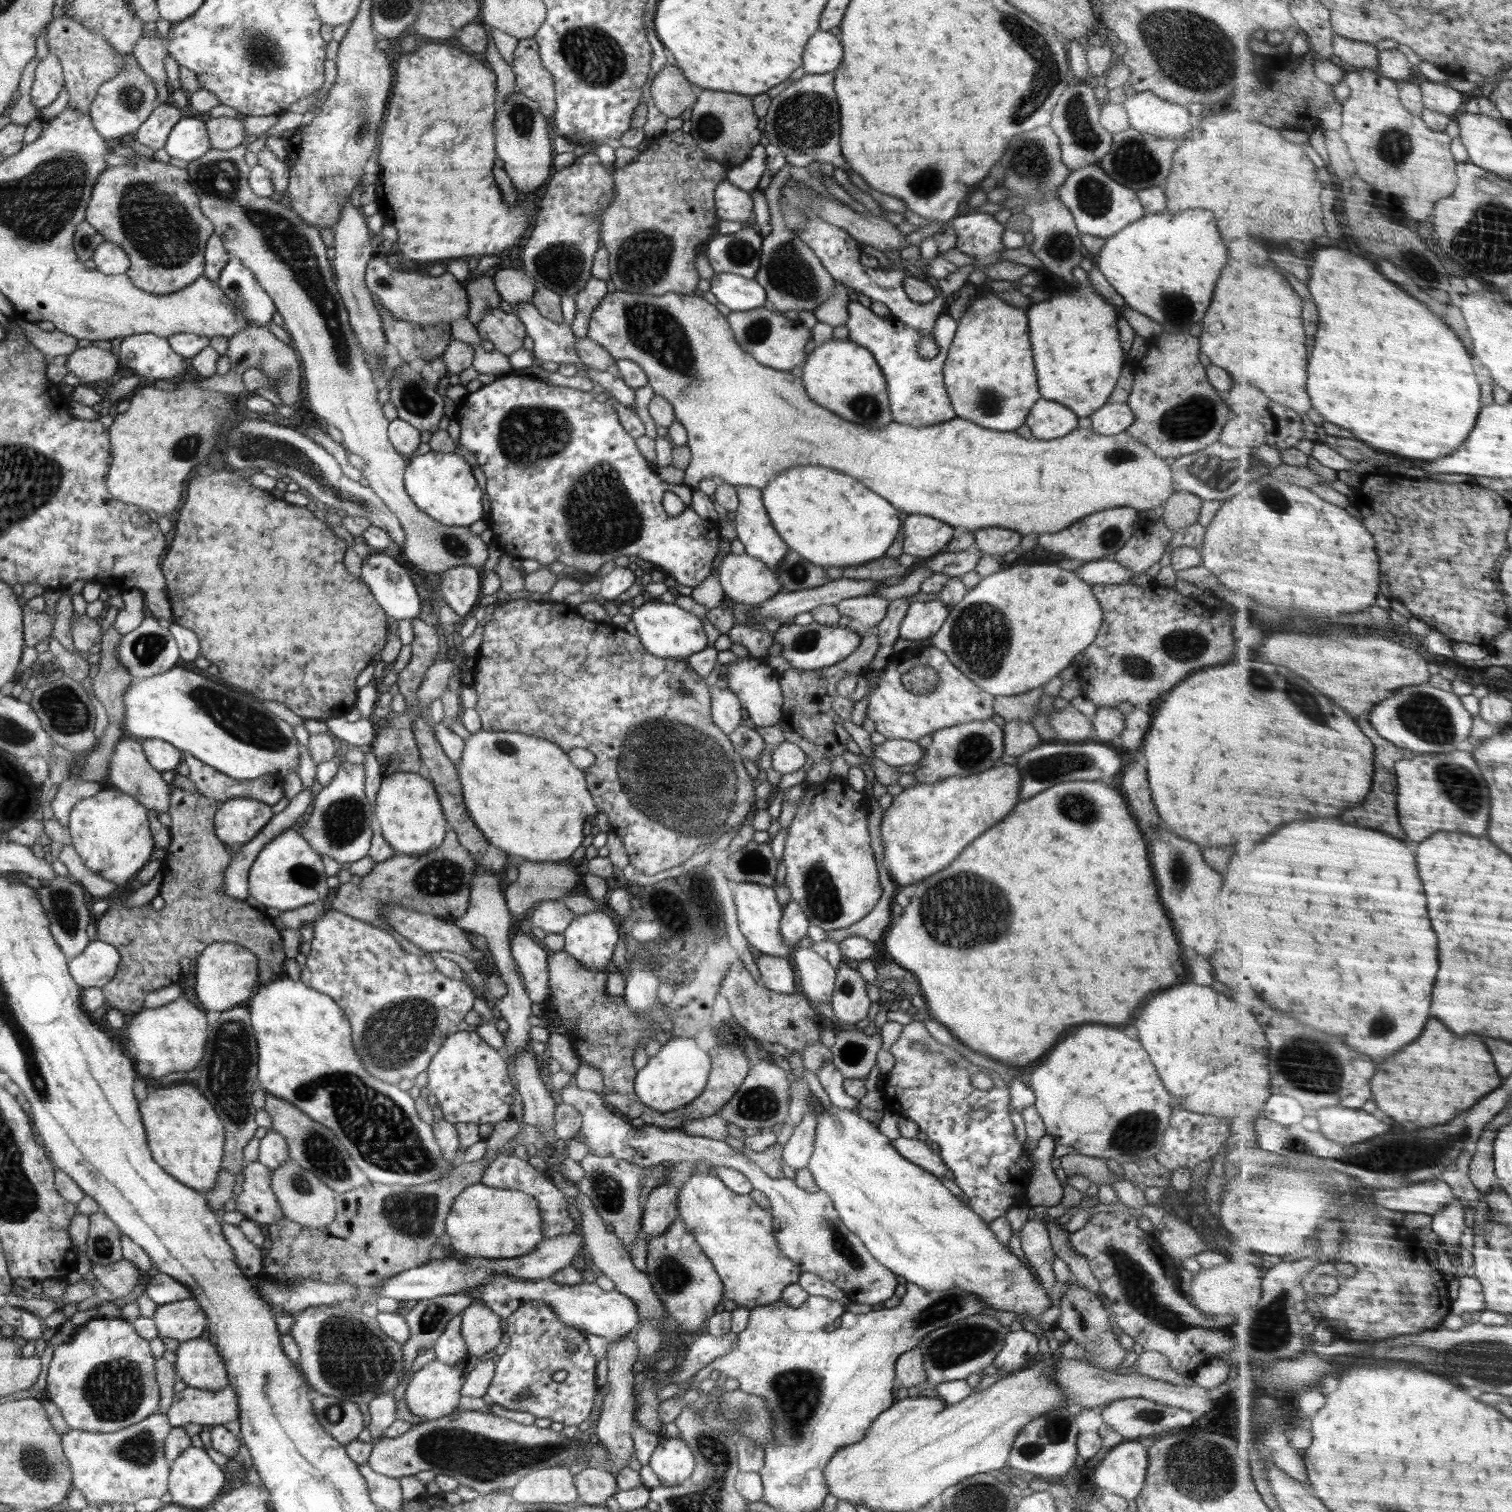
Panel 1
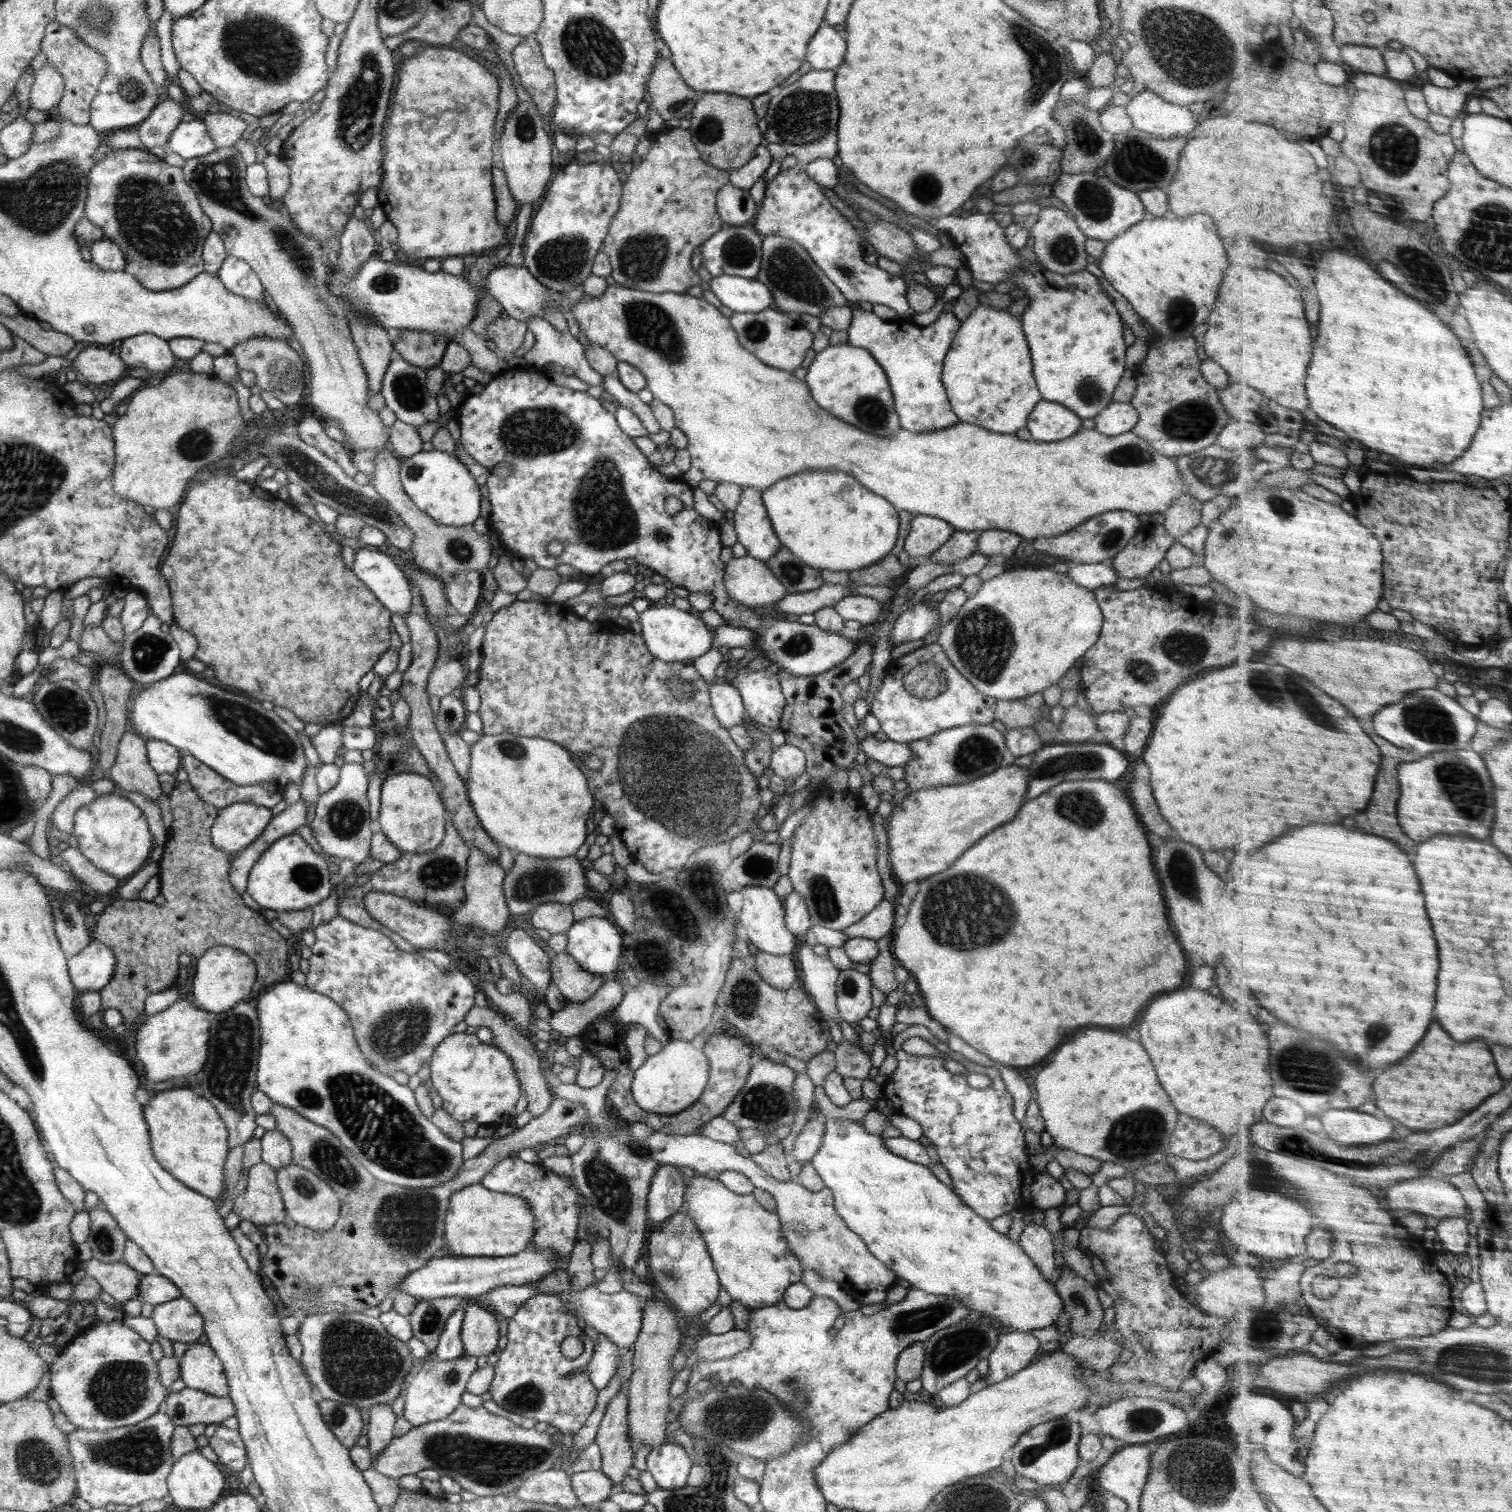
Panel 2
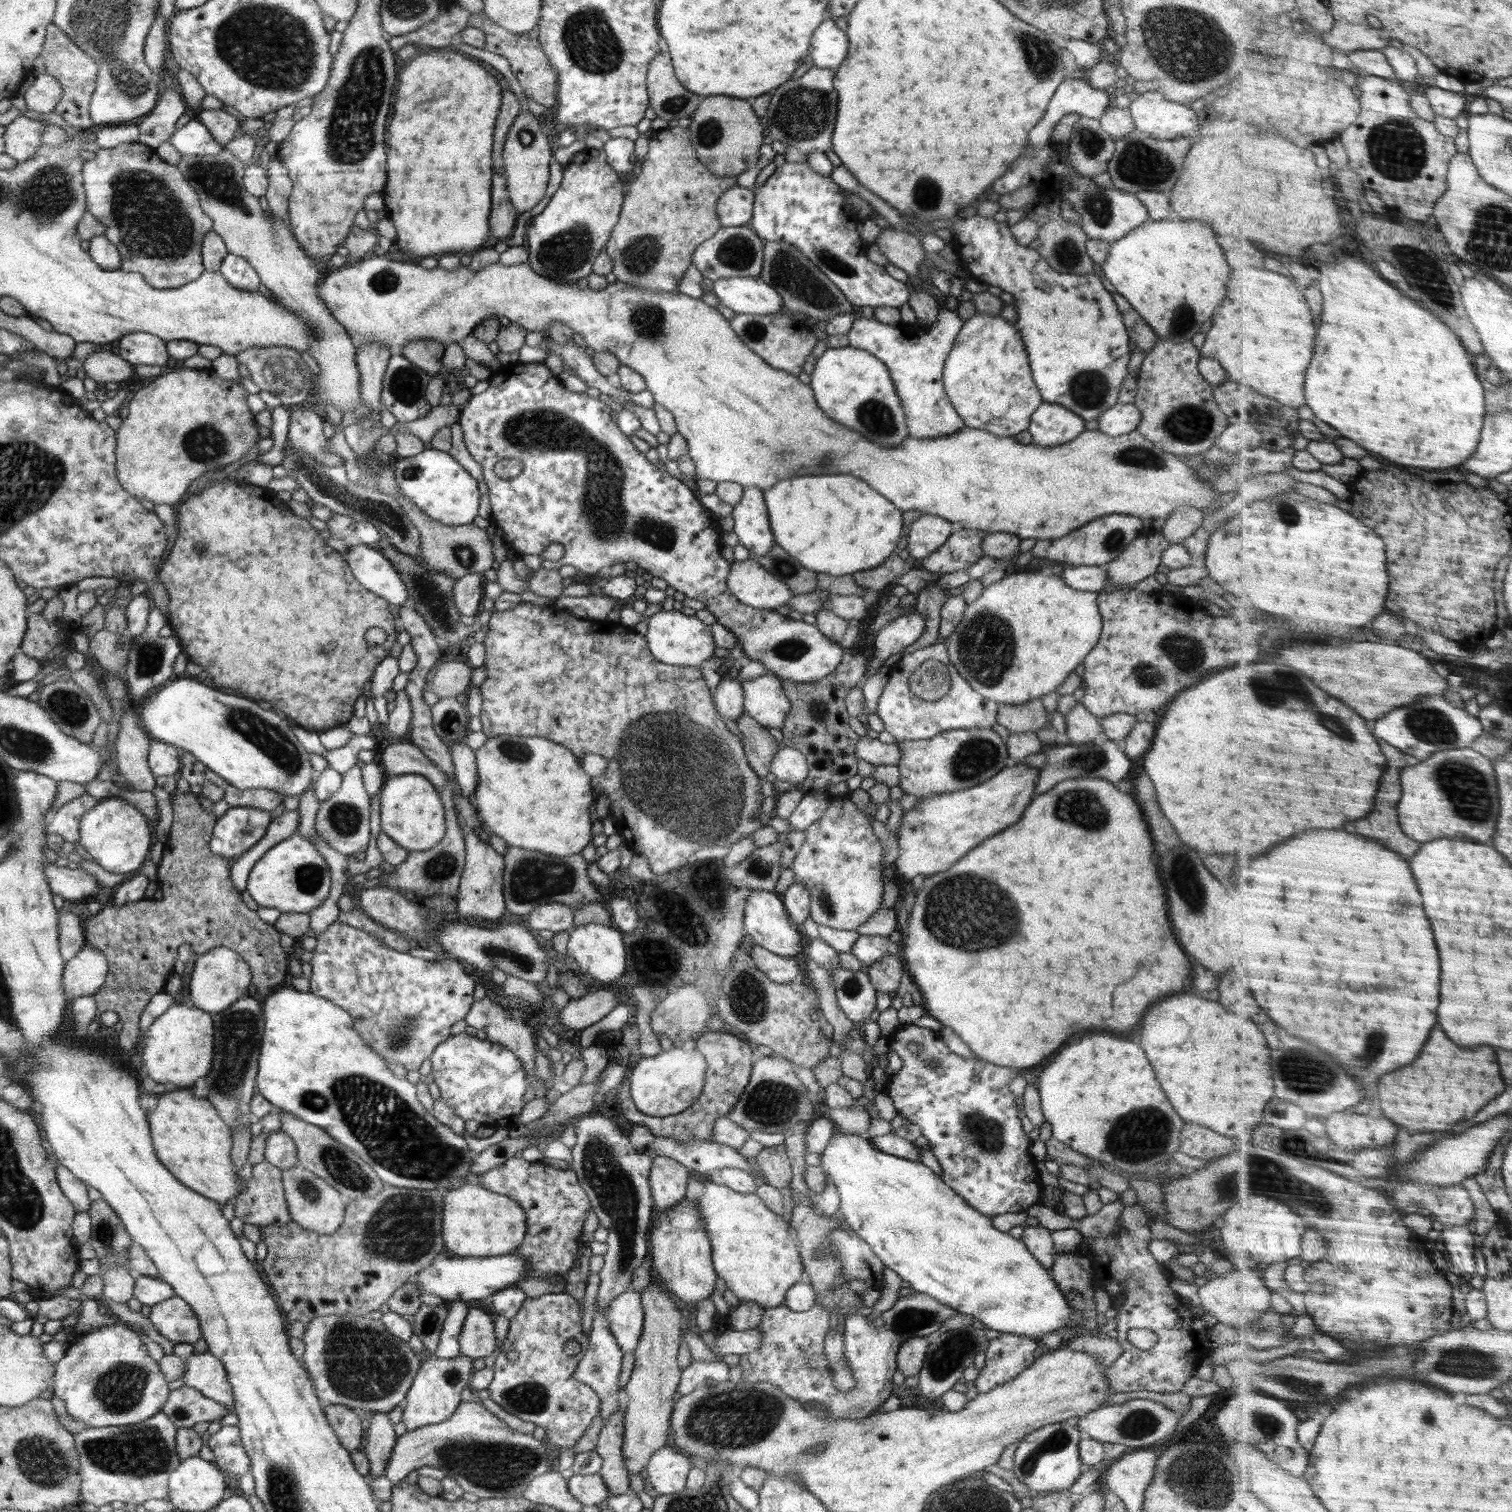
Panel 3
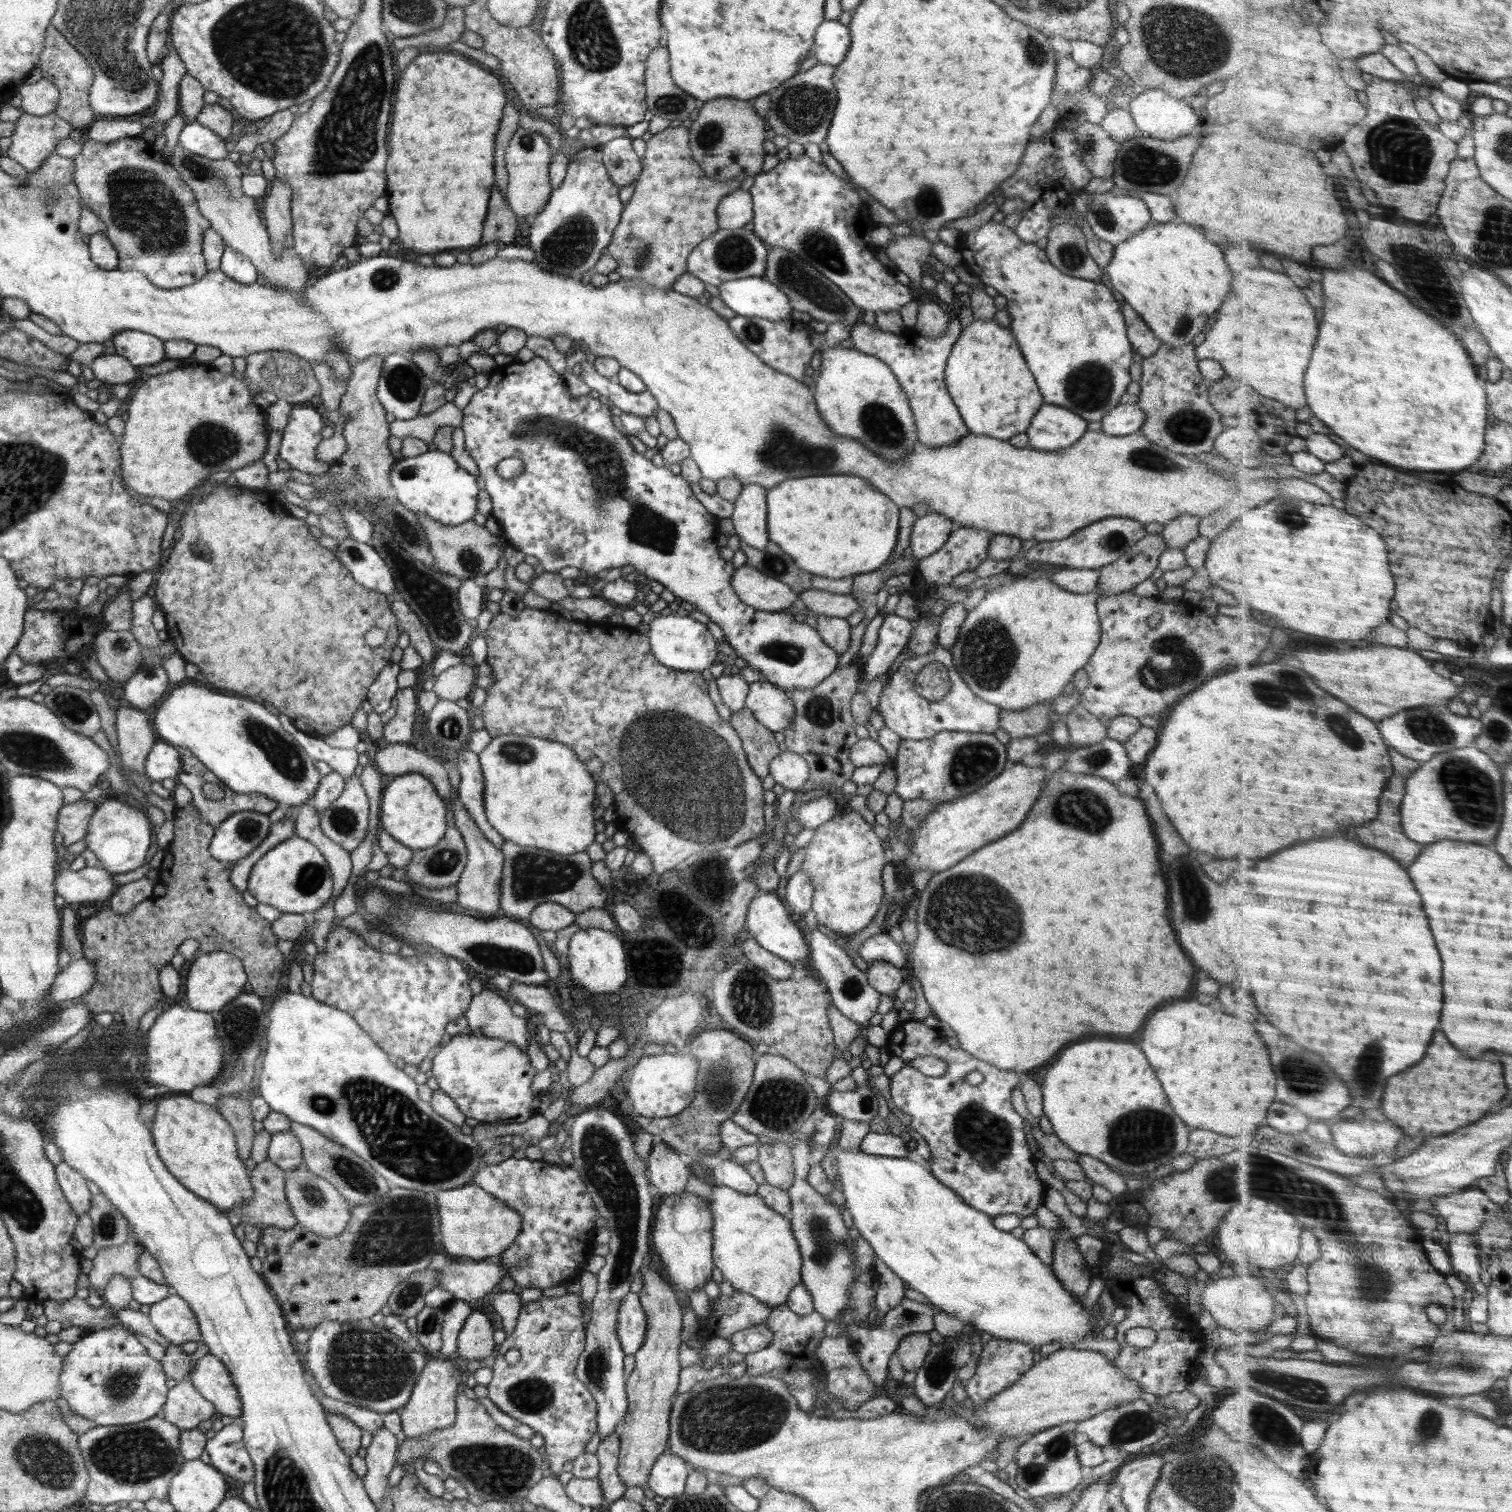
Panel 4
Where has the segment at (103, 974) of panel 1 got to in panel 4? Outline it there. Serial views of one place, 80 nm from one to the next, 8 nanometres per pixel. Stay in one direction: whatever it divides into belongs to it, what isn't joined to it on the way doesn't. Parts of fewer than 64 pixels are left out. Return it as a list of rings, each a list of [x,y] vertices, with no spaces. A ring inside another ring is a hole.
[[[84,956],[80,960],[72,960],[57,974],[48,999],[59,1005],[88,994],[88,990],[96,984],[95,968],[96,965]]]

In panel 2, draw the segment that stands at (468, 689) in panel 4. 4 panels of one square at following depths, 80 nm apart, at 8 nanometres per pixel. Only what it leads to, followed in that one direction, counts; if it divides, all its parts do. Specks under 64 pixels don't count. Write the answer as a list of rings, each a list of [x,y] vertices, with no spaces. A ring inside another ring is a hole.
[[[452,659],[442,666],[436,666],[431,670],[426,685],[428,696],[442,698],[452,694],[458,687],[462,687],[468,674],[467,667]]]

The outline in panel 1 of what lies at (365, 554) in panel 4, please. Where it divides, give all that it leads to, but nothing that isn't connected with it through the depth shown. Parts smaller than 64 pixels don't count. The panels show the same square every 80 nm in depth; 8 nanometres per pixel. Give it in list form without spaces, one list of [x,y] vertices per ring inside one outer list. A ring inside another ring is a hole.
[[[372,551],[363,559],[360,577],[374,595],[376,602],[384,609],[388,616],[396,620],[412,620],[418,617],[422,610],[422,601],[418,597],[416,581],[410,576],[409,569],[404,568],[384,552]]]

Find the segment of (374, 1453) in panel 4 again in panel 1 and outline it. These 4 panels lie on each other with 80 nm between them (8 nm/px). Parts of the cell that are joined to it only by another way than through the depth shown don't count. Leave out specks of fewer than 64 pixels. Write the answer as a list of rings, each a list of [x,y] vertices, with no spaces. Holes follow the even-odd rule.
[[[394,1389],[374,1397],[368,1404],[368,1414],[372,1417],[365,1432],[372,1436],[373,1443],[380,1441],[388,1427],[396,1420],[396,1401]]]

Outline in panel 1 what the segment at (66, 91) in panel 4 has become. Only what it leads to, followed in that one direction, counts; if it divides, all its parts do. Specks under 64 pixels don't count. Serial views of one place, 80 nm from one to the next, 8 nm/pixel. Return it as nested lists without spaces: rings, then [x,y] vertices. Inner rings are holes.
[[[68,16],[52,19],[49,24],[46,32],[49,53],[57,56],[62,65],[66,90],[70,95],[68,109],[89,110],[97,96],[99,86],[123,69],[123,58],[117,54],[117,50],[113,50],[102,35],[88,31],[86,27]]]

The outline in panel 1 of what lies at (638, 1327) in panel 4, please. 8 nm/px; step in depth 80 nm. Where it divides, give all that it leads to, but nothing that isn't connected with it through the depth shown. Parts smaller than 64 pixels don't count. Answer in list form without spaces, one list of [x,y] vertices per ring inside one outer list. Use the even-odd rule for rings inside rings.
[[[491,1274],[476,1296],[481,1296],[480,1301],[502,1318],[510,1316],[526,1301],[544,1301],[570,1328],[574,1327],[584,1334],[602,1336],[609,1344],[634,1332],[640,1321],[639,1312],[632,1299],[616,1290],[606,1292],[592,1282],[580,1282],[574,1285],[557,1284],[552,1278],[535,1280],[516,1278],[511,1274]]]

